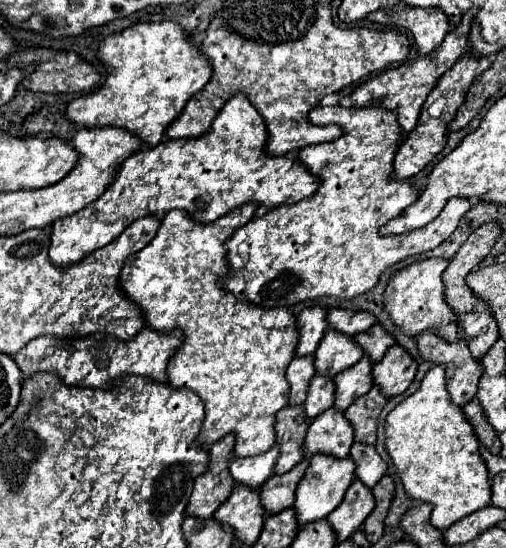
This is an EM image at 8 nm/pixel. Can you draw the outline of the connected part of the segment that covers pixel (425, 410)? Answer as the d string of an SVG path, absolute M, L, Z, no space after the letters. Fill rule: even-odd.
M442 364L432 366L420 388L386 418L386 450L402 478L404 490L412 500L434 506L430 522L438 530L446 530L490 504L490 474L478 448L480 442L472 424L462 408L450 402Z

